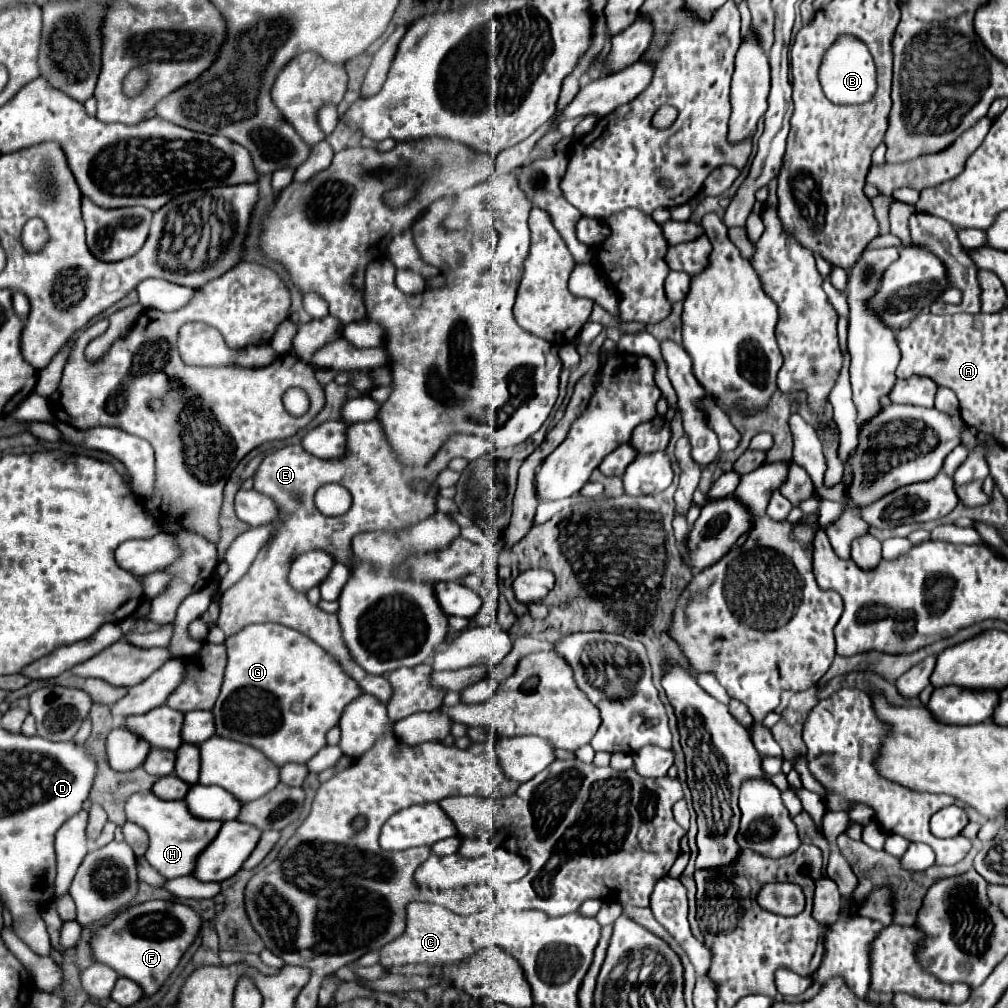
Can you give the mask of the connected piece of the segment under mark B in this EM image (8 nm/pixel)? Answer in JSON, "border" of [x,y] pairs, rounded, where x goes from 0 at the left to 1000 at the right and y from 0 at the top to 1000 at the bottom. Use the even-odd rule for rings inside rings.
{"border":[[[833,36],[817,56],[817,62],[813,65],[813,81],[815,81],[817,93],[827,103],[839,105],[839,103],[861,101],[861,97],[867,95],[867,89],[869,89],[869,65],[861,48],[847,36]]]}

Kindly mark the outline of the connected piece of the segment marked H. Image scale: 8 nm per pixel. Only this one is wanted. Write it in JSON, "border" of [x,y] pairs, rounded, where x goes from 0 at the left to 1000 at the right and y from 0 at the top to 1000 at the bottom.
{"border":[[[137,786],[131,792],[127,792],[125,810],[127,810],[127,813],[135,815],[137,819],[145,821],[145,825],[149,829],[145,853],[165,873],[171,873],[177,869],[188,869],[194,861],[196,849],[216,829],[216,823],[220,819],[220,815],[216,815],[216,813],[192,812],[188,808],[188,804],[185,804],[185,794],[171,794],[171,796],[159,794],[151,786]]]}

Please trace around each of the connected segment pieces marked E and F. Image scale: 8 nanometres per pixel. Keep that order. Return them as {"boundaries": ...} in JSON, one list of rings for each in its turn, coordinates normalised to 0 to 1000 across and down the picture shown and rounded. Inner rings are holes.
{"boundaries":[[[[375,417],[353,419],[345,423],[345,448],[339,456],[317,456],[306,450],[300,442],[282,442],[266,450],[254,470],[252,470],[252,486],[268,492],[278,506],[276,516],[270,520],[270,532],[266,540],[256,548],[244,571],[224,585],[218,593],[218,611],[216,621],[224,631],[232,631],[246,619],[254,617],[274,617],[286,623],[292,623],[312,637],[315,637],[321,645],[325,645],[331,653],[337,655],[339,663],[357,679],[363,688],[373,690],[379,698],[385,698],[389,692],[389,681],[383,671],[363,669],[343,645],[339,637],[337,619],[331,609],[319,607],[315,601],[308,599],[304,589],[294,587],[286,579],[286,565],[290,560],[290,552],[302,550],[306,546],[325,546],[333,556],[349,558],[347,536],[355,528],[369,526],[397,526],[407,520],[413,520],[429,510],[433,504],[433,494],[427,490],[417,490],[409,486],[407,478],[419,474],[423,478],[431,478],[435,468],[438,468],[444,458],[452,452],[472,456],[486,448],[486,437],[474,435],[468,431],[448,431],[431,450],[431,454],[421,462],[401,462],[395,458],[381,425]],[[321,480],[337,480],[349,490],[349,502],[341,512],[321,512],[312,502],[312,490]]],[[[149,893],[119,905],[107,919],[99,919],[91,933],[95,954],[103,954],[119,968],[141,978],[143,988],[155,986],[177,958],[187,938],[194,933],[200,911],[185,897],[171,893]]]]}

